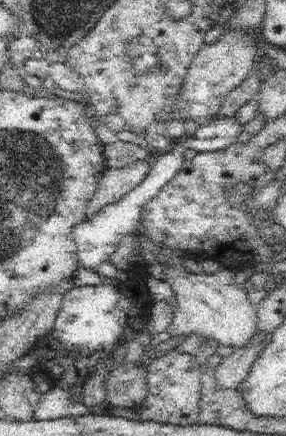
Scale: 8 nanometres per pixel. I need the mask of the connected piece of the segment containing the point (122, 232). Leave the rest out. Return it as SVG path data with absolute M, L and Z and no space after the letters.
M173 146L165 154L152 158L148 172L140 180L138 186L128 192L120 202L100 210L90 222L83 221L80 226L76 226L74 239L77 244L77 258L80 269L84 268L89 272L90 270L94 271L102 262L109 260L110 254L118 250L118 244L120 244L122 238L127 237L141 226L140 216L147 200L154 197L162 186L172 180L172 176L176 174L176 170L178 170L178 166L182 164L184 158L185 155L182 154L180 146Z

